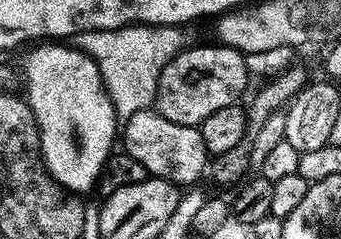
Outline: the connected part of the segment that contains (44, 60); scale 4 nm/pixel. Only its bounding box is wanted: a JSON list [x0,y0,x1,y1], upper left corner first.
[22,44,118,196]

